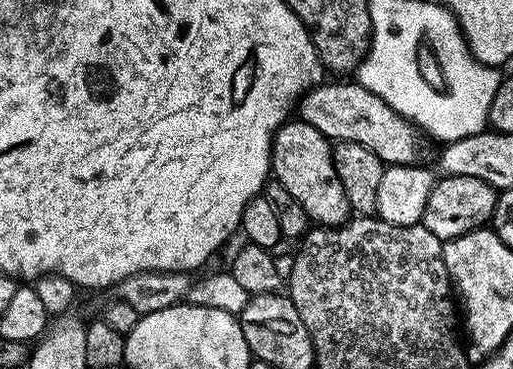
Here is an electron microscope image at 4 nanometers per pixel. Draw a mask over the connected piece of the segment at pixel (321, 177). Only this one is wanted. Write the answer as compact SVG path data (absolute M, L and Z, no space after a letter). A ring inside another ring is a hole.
M294 121L276 126L275 134L269 143L269 167L274 182L289 189L293 201L305 209L308 220L320 227L340 227L352 214L345 189L335 172L335 163L331 159L332 140L327 139L313 125Z

